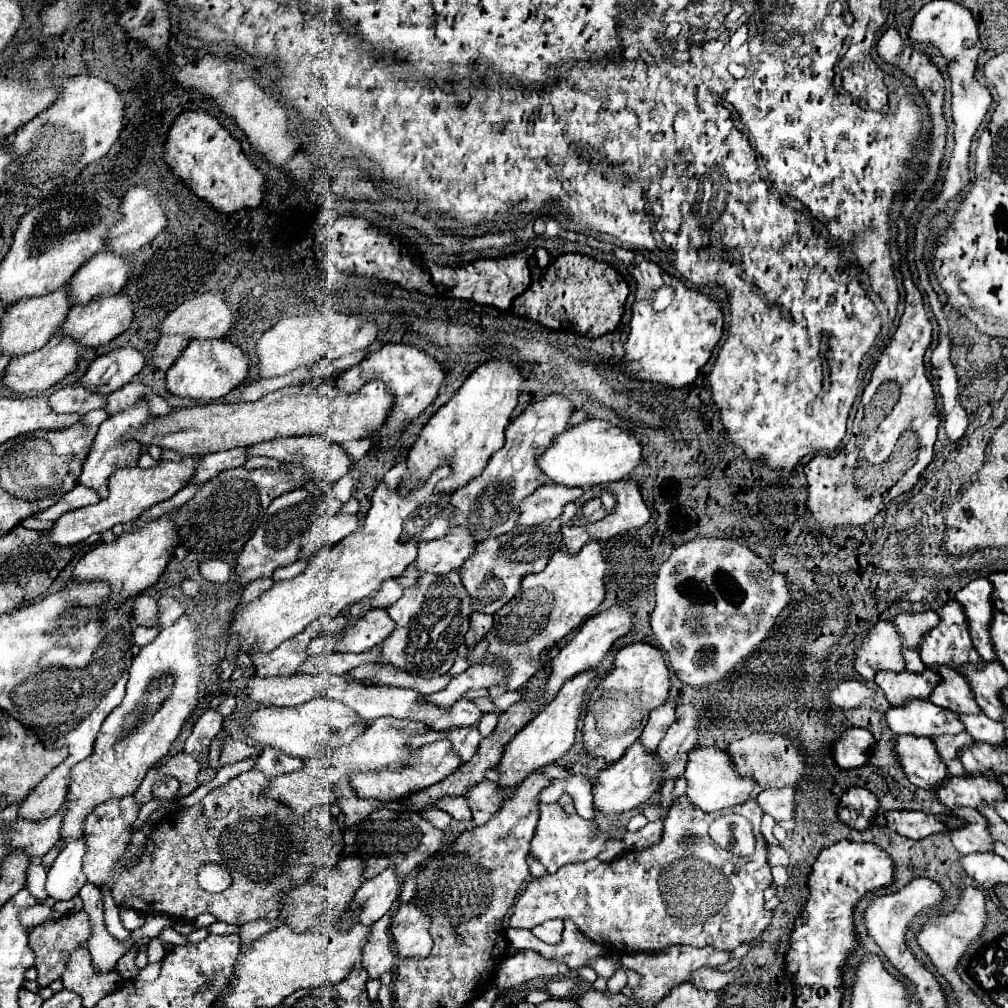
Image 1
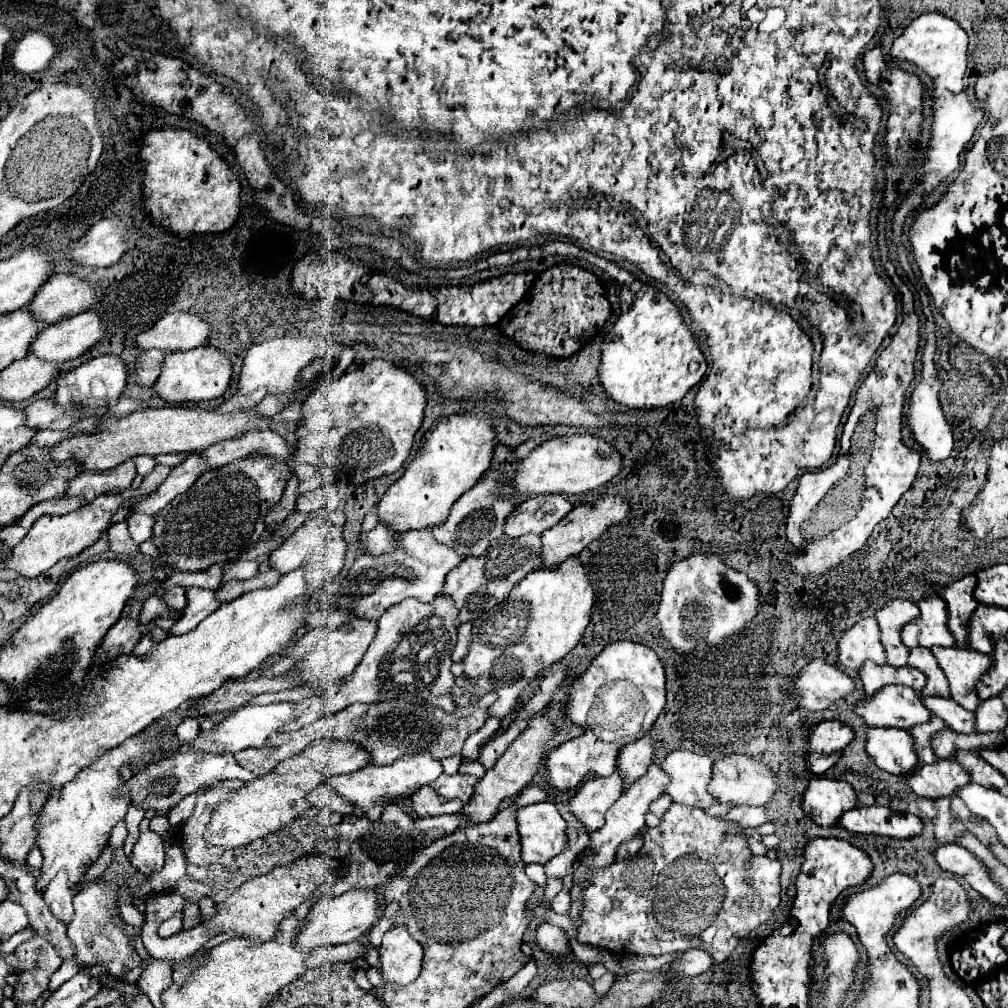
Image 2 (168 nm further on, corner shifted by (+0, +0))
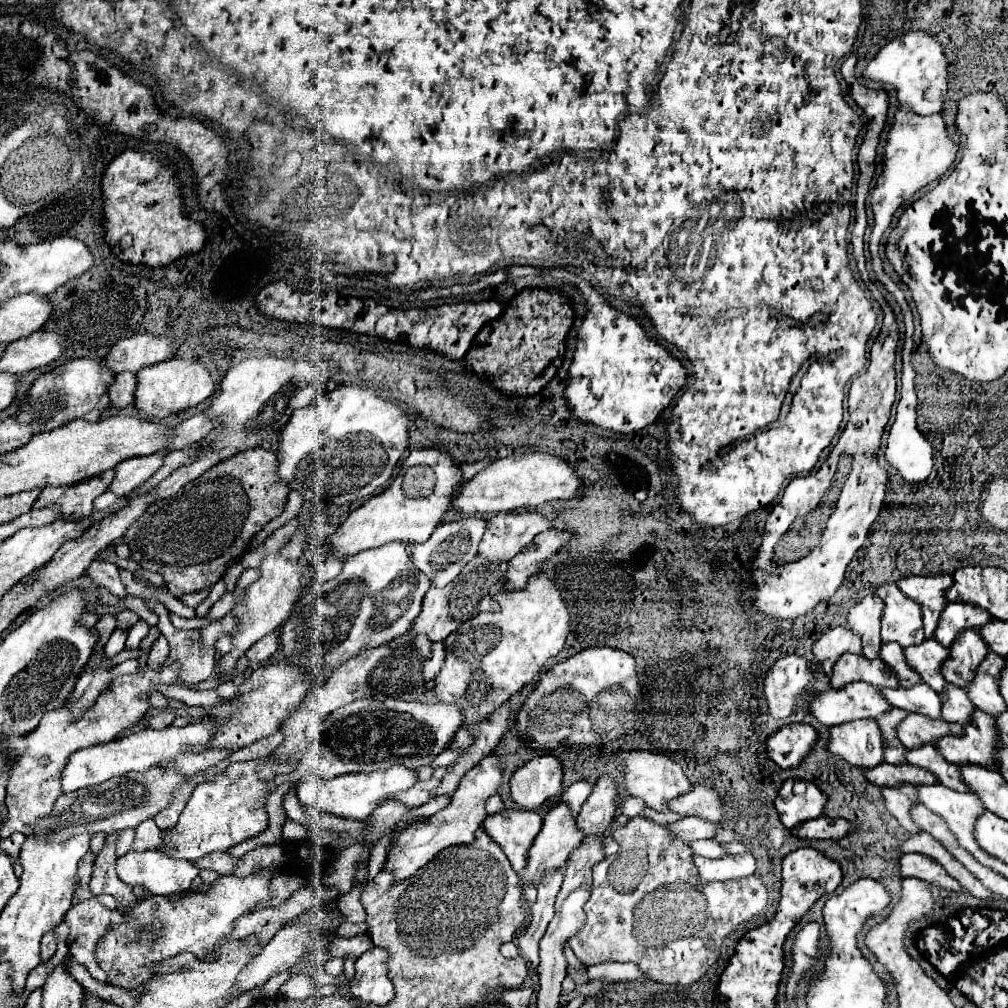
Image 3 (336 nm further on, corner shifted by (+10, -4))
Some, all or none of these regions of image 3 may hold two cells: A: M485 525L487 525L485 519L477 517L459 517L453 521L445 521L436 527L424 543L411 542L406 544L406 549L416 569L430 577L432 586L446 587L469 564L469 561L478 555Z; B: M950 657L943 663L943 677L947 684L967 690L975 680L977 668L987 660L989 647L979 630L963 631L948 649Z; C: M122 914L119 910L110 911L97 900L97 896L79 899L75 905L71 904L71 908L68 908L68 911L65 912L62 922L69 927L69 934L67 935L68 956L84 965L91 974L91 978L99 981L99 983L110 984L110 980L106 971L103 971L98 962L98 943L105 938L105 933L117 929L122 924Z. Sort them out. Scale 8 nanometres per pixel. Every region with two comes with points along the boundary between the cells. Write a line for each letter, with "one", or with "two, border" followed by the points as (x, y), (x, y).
A: one
B: one
C: one

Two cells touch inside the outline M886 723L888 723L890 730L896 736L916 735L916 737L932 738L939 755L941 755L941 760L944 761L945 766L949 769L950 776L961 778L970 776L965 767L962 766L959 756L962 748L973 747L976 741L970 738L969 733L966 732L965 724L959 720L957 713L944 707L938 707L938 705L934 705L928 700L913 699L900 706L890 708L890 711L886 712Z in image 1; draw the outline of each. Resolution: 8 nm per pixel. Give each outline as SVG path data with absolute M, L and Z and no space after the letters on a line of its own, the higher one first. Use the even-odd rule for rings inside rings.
M924 699L909 700L905 704L890 708L886 712L886 723L896 736L932 738L966 732L965 724L959 720L957 713Z
M963 732L957 735L938 735L932 737L933 743L937 747L941 760L944 761L945 766L949 769L950 776L957 776L966 778L970 776L965 767L961 764L959 758L962 748L973 747L976 743L973 738L970 738L969 733Z

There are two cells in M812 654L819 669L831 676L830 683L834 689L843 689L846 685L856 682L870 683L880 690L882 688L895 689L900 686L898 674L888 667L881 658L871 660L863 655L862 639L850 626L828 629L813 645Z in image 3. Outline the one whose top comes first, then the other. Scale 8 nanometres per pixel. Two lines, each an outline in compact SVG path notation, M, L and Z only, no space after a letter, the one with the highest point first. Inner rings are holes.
M838 626L821 636L813 645L812 654L818 667L826 675L832 676L834 665L842 655L852 653L863 655L863 643L850 626Z
M852 653L844 654L838 659L830 680L834 689L843 689L846 685L856 682L870 683L880 690L900 686L898 674L881 658L871 660L864 655Z

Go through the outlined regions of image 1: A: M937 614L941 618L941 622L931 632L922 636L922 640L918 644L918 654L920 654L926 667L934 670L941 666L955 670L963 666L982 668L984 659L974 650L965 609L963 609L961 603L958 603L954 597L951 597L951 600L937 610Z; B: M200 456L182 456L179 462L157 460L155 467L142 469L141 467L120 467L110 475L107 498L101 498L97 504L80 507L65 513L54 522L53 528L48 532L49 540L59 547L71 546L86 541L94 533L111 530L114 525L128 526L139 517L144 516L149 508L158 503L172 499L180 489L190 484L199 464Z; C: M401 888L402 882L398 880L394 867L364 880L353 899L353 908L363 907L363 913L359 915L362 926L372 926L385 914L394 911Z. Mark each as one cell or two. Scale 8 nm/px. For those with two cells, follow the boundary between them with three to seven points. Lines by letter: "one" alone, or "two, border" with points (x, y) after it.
A: one
B: one
C: one

